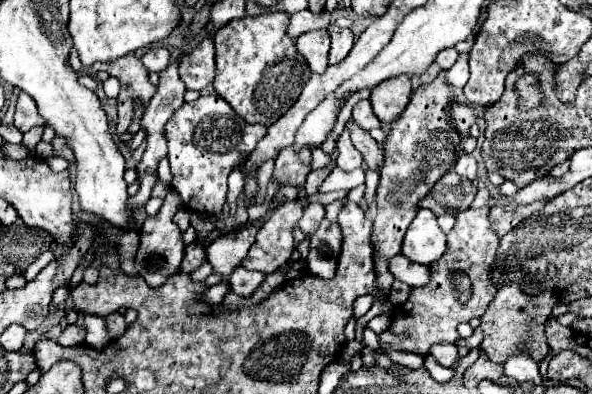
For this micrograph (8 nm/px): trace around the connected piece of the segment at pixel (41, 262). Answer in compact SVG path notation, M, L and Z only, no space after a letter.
M45 251L43 255L39 255L39 259L37 259L35 263L31 263L31 265L27 267L27 271L23 273L23 277L25 277L27 281L33 281L33 279L37 277L37 273L39 273L39 271L41 271L41 269L43 269L43 267L53 259L53 257L55 257L55 255L53 255L51 251Z

